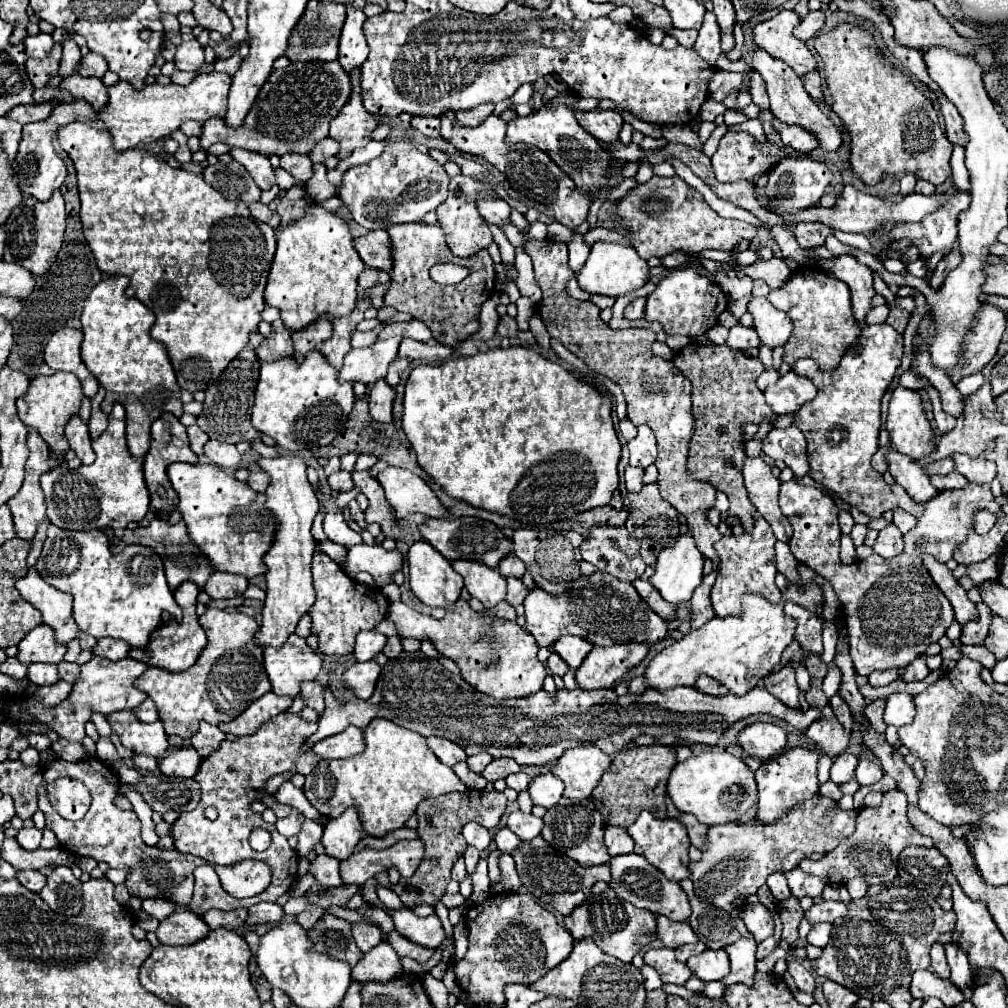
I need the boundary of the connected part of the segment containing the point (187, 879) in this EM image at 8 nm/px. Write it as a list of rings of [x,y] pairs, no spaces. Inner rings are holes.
[[[85,757],[77,763],[57,759],[51,765],[47,765],[43,769],[43,785],[37,791],[39,793],[39,809],[45,813],[47,829],[51,829],[57,835],[61,847],[65,851],[69,851],[71,855],[93,857],[97,861],[105,861],[113,869],[129,869],[125,885],[131,895],[141,897],[141,899],[163,897],[163,899],[175,901],[177,905],[187,907],[191,901],[191,895],[193,895],[193,871],[197,865],[203,865],[205,861],[199,857],[193,857],[193,855],[183,855],[175,849],[161,851],[159,847],[145,845],[139,835],[141,823],[139,823],[135,811],[121,811],[115,807],[119,779],[109,769],[111,767],[97,757]],[[59,777],[81,779],[87,785],[87,789],[91,791],[93,803],[81,821],[67,821],[57,811],[51,811],[51,803],[47,799],[47,785]]]

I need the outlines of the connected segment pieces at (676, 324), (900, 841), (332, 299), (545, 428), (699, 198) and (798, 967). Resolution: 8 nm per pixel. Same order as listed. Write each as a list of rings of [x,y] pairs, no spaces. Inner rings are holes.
[[[675,269],[665,279],[661,279],[653,293],[647,295],[645,319],[659,321],[665,327],[667,335],[685,335],[697,337],[705,335],[711,327],[717,325],[719,315],[727,309],[727,295],[721,287],[709,277],[697,273],[695,269]]]
[[[893,789],[883,793],[883,801],[879,807],[863,807],[859,811],[857,829],[851,833],[851,837],[841,839],[841,843],[819,861],[803,859],[799,867],[831,885],[843,885],[853,877],[863,877],[869,885],[887,883],[897,877],[899,853],[909,845],[933,847],[933,839],[921,835],[911,827],[907,819],[907,799],[899,789]]]
[[[311,203],[303,219],[277,231],[277,253],[263,297],[267,305],[281,311],[287,329],[299,331],[321,315],[329,315],[329,321],[351,315],[357,303],[357,277],[363,269],[365,263],[353,247],[349,225],[319,203]]]
[[[509,347],[509,349],[489,349],[485,353],[477,353],[471,357],[449,359],[441,365],[417,365],[409,381],[405,385],[405,401],[403,401],[403,431],[417,455],[417,463],[441,485],[447,495],[453,499],[461,499],[471,503],[473,507],[487,509],[499,515],[507,515],[511,519],[523,519],[527,525],[547,525],[577,513],[583,513],[593,507],[607,505],[611,501],[613,491],[619,485],[617,477],[617,463],[621,459],[621,443],[615,435],[613,421],[611,421],[611,399],[595,389],[593,385],[579,381],[577,375],[567,371],[563,365],[539,355],[529,347]]]
[[[677,175],[651,177],[647,183],[637,185],[621,199],[615,213],[621,217],[621,223],[627,229],[627,237],[633,249],[645,261],[649,257],[665,257],[673,251],[685,251],[685,253],[699,253],[705,249],[733,251],[737,241],[741,239],[751,241],[757,235],[757,229],[749,223],[719,217],[705,203],[703,195],[697,189],[689,187]],[[637,233],[639,237],[633,237]]]
[[[797,961],[787,963],[787,971],[793,975],[795,985],[799,987],[799,991],[803,991],[803,993],[813,993],[815,991],[813,973],[809,969],[805,969],[801,963],[797,963]]]

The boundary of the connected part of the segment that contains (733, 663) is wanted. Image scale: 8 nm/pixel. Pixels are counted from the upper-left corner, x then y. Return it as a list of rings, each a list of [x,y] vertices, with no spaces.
[[[815,579],[811,583],[789,581],[787,589],[781,591],[779,603],[771,603],[757,593],[743,595],[739,615],[713,617],[701,629],[691,631],[681,641],[675,641],[673,645],[659,651],[645,671],[647,687],[665,691],[669,687],[695,685],[697,677],[705,673],[713,679],[719,679],[731,693],[745,695],[773,671],[773,667],[781,661],[781,653],[785,651],[785,647],[793,643],[797,623],[793,617],[783,613],[787,601],[793,601],[811,613],[821,613],[825,607],[821,579]]]

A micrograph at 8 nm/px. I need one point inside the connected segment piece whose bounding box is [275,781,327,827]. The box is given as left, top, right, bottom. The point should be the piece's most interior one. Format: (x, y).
(288, 794)

